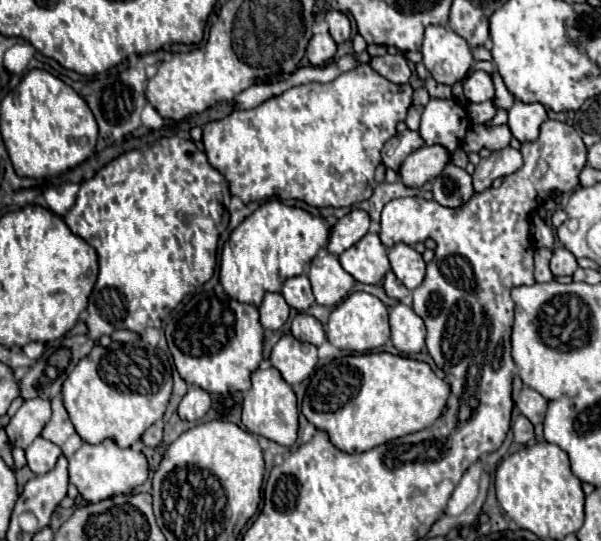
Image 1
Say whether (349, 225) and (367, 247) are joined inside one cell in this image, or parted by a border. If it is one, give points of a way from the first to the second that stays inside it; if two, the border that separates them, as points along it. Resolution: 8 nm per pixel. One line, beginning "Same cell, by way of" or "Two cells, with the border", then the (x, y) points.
Two cells, with the border (338, 258), (340, 254), (343, 254), (346, 250), (352, 248), (354, 244), (360, 242), (369, 231)

